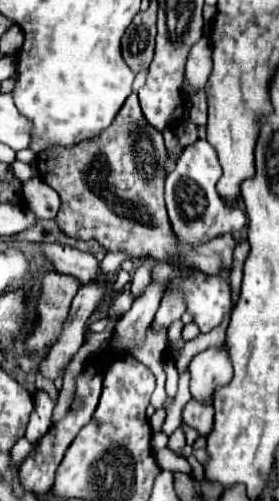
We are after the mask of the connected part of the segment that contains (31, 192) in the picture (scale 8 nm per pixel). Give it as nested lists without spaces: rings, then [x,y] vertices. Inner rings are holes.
[[[30,178],[22,182],[22,196],[26,200],[26,206],[38,220],[56,218],[60,208],[60,198],[42,178]]]

